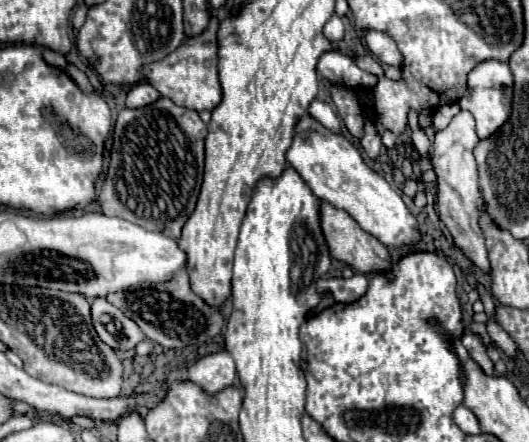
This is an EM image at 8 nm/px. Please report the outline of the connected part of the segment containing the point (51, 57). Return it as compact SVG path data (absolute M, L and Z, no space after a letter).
M43 49L43 59L45 59L49 65L55 65L55 67L61 67L61 69L65 69L65 67L67 67L67 61L65 61L65 57L63 57L61 53L57 53L57 51Z

